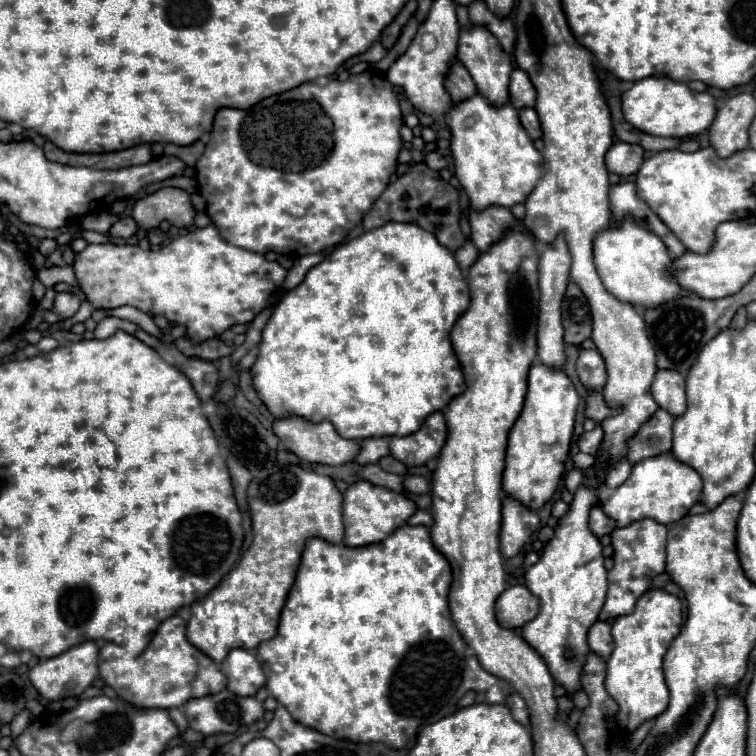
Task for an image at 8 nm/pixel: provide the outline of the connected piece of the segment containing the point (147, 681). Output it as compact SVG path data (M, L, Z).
M171 616L171 618L163 620L163 624L159 626L159 630L155 632L153 640L149 642L147 650L143 654L139 654L137 658L133 658L131 654L127 654L123 650L123 646L107 642L101 648L101 654L99 654L99 676L125 702L131 702L131 704L135 704L139 708L163 708L163 710L169 710L169 708L183 706L191 698L199 698L199 696L209 696L209 694L221 692L227 686L227 678L221 674L221 670L215 666L215 662L209 656L205 656L193 644L189 644L185 632L187 632L187 622L181 616Z

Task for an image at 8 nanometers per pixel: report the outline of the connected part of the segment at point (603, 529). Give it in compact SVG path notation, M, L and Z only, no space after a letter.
M595 506L595 508L591 510L591 514L589 514L589 528L591 528L591 532L593 532L597 538L601 538L601 536L611 534L611 532L615 530L615 522L605 516L605 512L601 510L601 506Z

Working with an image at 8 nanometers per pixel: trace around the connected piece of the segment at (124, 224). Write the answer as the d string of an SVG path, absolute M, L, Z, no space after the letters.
M125 216L125 218L117 220L117 222L111 226L109 236L111 236L111 238L123 238L123 240L127 240L127 238L131 238L135 232L137 232L135 220L133 220L131 216Z

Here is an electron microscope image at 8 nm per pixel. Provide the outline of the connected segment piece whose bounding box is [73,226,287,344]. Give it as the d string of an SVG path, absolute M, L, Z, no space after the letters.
M215 226L183 234L159 250L89 244L77 254L73 270L93 310L127 304L149 316L165 316L183 326L195 344L221 336L233 324L251 322L287 276L287 270L277 262L227 244Z

